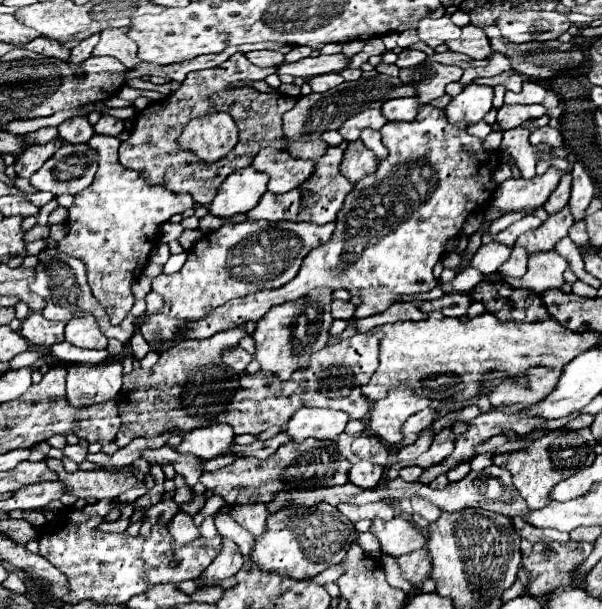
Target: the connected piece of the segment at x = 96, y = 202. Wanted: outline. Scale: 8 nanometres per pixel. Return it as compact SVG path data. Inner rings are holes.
M94 135L88 141L88 145L96 149L100 155L98 173L92 185L88 185L82 193L74 195L74 205L70 207L70 215L68 215L68 235L58 245L62 253L70 253L72 257L80 259L86 265L86 275L88 275L88 285L92 289L92 295L108 311L114 325L120 325L134 305L134 295L130 287L132 287L132 281L144 271L148 263L148 255L154 245L148 233L158 233L160 225L168 221L174 213L184 213L186 209L194 207L192 195L172 193L164 185L150 185L140 173L124 169L118 161L118 143L120 141L116 137L108 137L108 135Z

